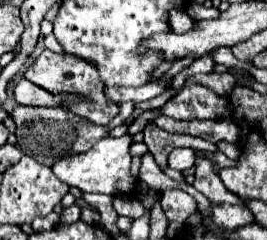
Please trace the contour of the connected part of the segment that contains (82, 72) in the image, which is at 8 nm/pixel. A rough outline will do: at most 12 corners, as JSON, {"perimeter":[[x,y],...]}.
{"perimeter":[[43,51],[25,71],[37,87],[79,95],[67,109],[107,125],[119,105],[93,65]]}

